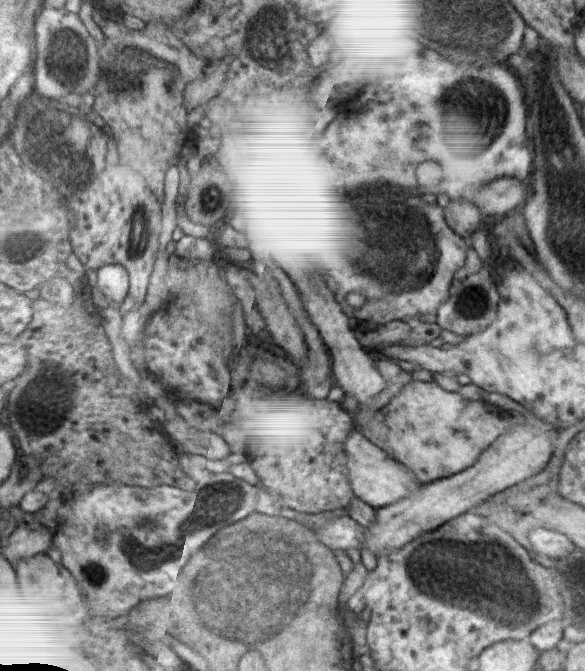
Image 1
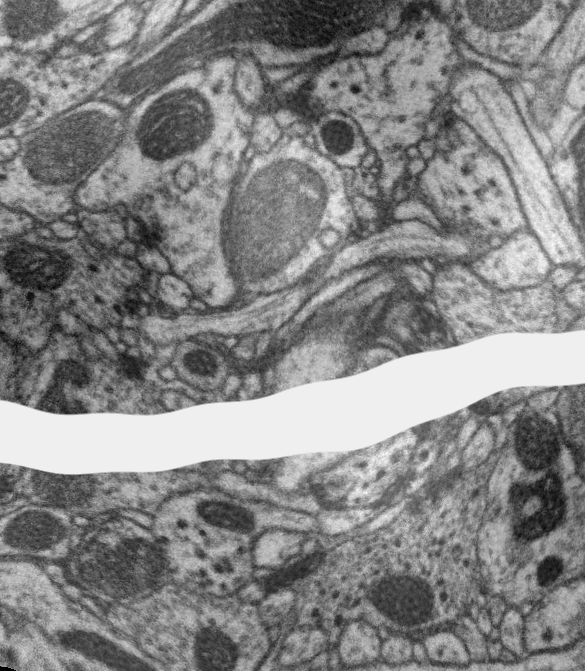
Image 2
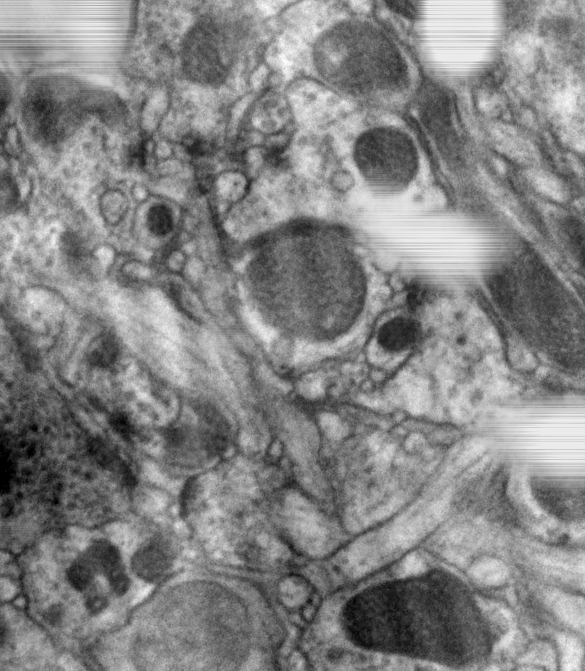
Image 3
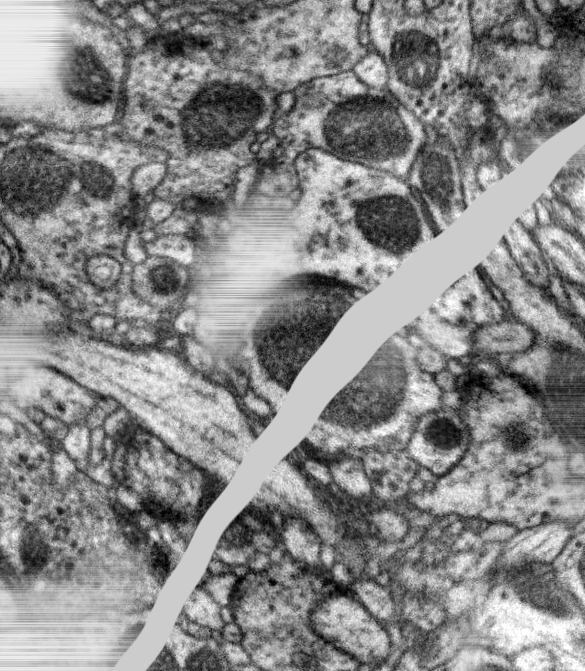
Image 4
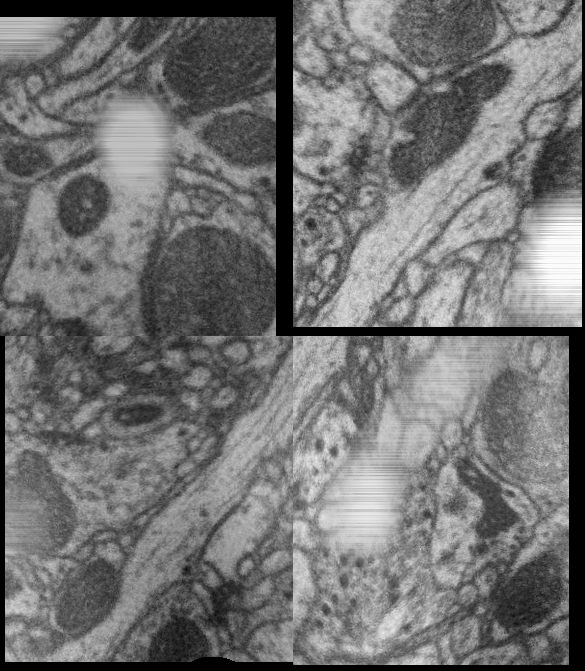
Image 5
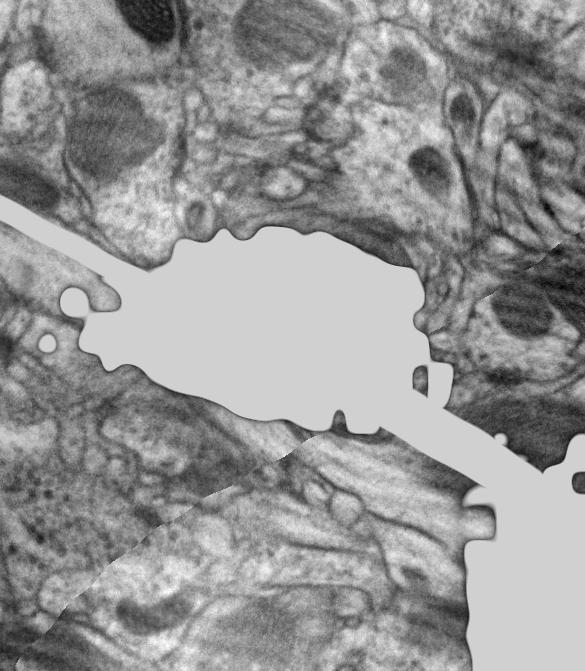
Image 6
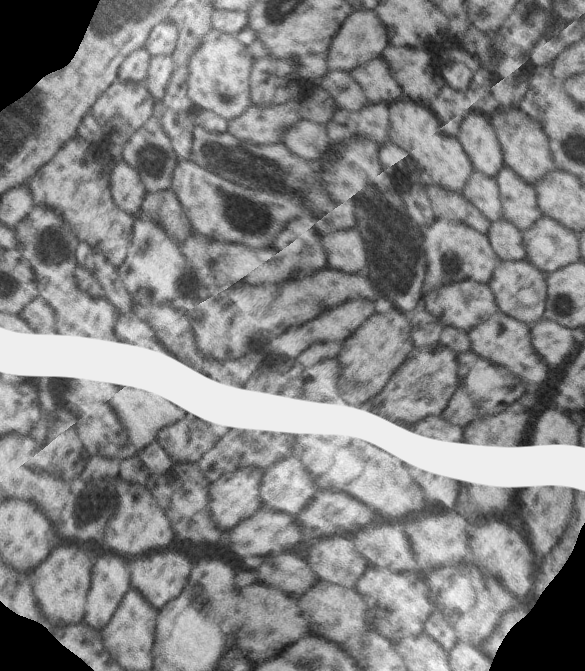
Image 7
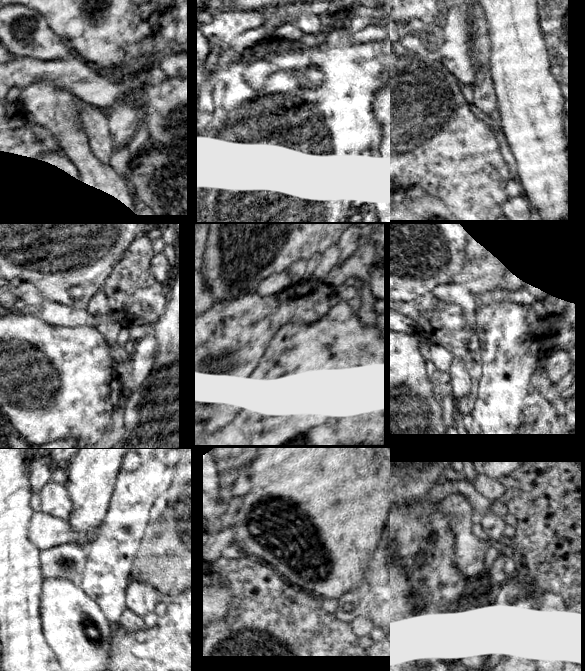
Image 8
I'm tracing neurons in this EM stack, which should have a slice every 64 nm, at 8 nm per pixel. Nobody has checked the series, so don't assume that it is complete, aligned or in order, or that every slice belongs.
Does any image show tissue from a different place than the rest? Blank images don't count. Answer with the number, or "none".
7

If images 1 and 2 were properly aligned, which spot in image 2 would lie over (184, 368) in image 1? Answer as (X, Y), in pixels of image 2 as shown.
(380, 470)

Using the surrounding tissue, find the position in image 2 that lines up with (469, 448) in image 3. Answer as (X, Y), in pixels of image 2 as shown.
(458, 95)

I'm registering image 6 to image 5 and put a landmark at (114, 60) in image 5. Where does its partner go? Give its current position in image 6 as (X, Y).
(552, 228)

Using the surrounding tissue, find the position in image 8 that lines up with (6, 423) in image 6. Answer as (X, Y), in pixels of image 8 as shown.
(486, 387)

